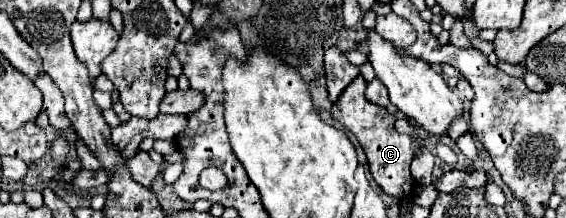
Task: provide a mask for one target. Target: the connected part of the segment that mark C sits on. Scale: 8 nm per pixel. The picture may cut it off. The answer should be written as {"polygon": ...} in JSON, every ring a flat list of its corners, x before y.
{"polygon":[[357,76,343,90,343,94,337,98,337,102,331,108,331,116,355,134,355,138,359,140,359,144,367,156,369,172,371,172,373,180,379,184,379,188,385,194,395,196,399,200,411,198,417,188,413,188,413,176,409,172,409,166,411,166,413,158,417,158,417,154,419,154,419,144,411,136,397,134,393,130,393,122,395,122,393,114,389,114,383,106,375,106,365,100,365,80,361,76]]}

